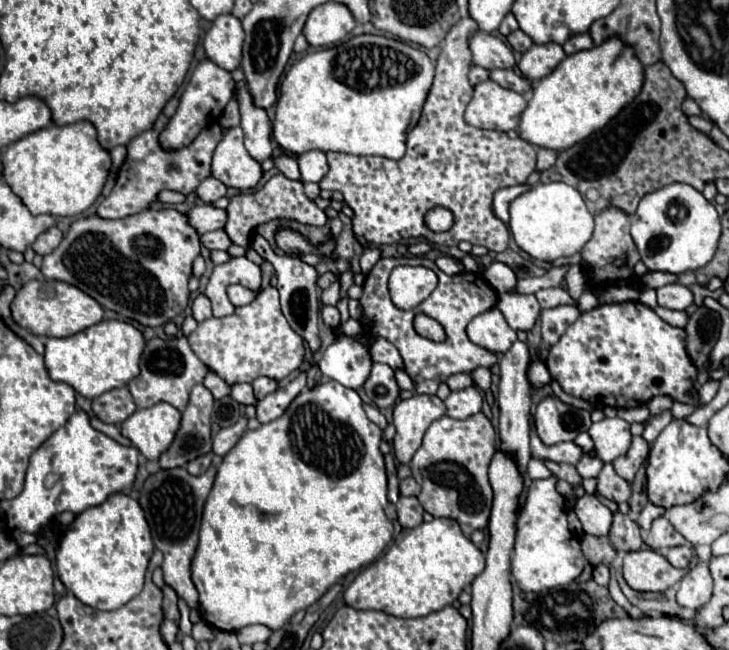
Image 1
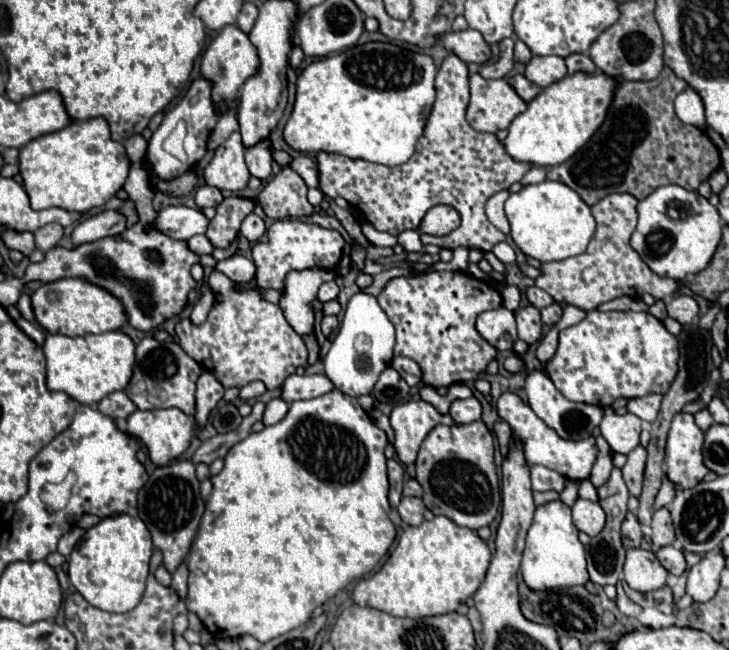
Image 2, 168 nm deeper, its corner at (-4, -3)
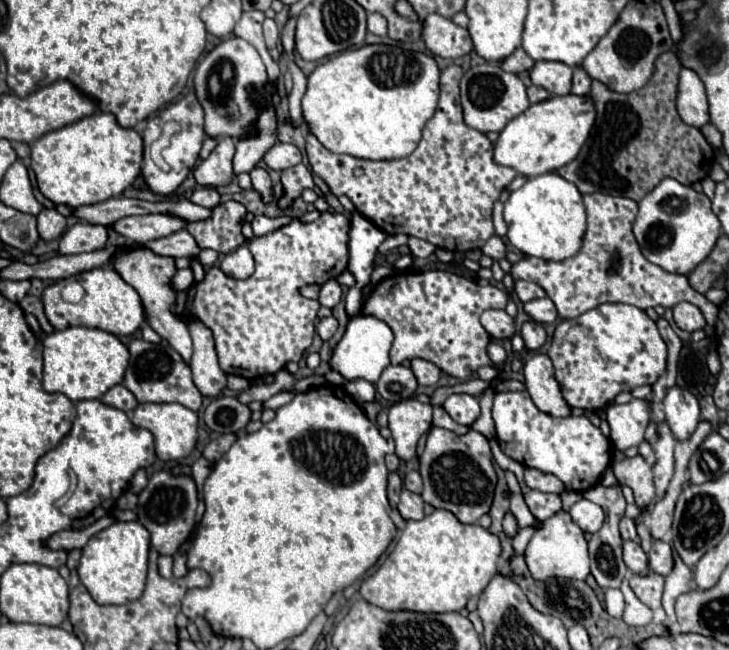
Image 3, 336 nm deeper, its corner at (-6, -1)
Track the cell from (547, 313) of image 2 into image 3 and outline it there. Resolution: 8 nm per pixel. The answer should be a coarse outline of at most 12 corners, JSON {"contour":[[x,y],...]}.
{"contour":[[551,298],[531,300],[523,310],[539,324],[557,320]]}

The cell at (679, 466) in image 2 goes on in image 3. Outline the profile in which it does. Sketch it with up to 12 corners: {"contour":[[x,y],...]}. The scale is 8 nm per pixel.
{"contour":[[679,386],[663,398],[677,440],[699,424],[699,400]]}

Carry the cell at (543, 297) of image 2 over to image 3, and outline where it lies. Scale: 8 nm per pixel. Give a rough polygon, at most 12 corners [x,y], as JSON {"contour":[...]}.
{"contour":[[515,282],[515,294],[525,304],[543,298],[545,292],[535,282]]}

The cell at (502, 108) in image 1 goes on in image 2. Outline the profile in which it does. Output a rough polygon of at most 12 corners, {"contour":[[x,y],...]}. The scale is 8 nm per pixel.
{"contour":[[471,74],[467,122],[497,132],[527,108],[501,80]]}

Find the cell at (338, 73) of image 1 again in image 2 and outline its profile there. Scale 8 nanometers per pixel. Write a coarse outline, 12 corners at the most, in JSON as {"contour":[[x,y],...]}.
{"contour":[[367,42],[297,78],[283,138],[399,166],[435,100],[429,54]]}

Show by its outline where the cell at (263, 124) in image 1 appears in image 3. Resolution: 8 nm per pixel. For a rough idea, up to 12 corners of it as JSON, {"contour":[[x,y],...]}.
{"contour":[[253,168],[253,188],[265,204],[273,202],[273,186],[267,170]]}

